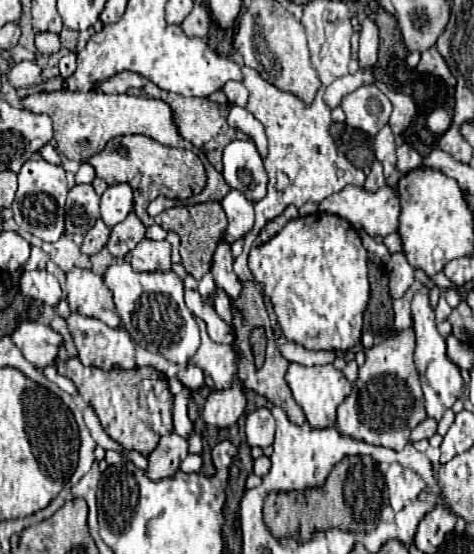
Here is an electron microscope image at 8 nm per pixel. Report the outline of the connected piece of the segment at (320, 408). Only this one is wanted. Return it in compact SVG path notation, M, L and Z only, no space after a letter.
M291 363L289 371L287 371L287 383L293 391L295 401L305 411L305 417L307 417L309 425L315 427L315 429L325 429L325 427L335 425L335 421L337 421L335 411L345 401L345 397L351 393L349 381L333 365L305 367L305 365L299 365L299 363Z

